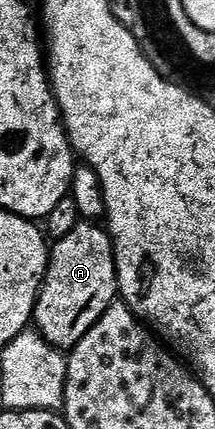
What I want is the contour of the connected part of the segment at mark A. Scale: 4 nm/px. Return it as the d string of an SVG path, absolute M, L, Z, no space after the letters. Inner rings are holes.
M80 223L60 241L50 246L47 259L47 274L43 286L39 288L39 298L35 300L33 325L37 332L55 349L70 351L89 335L89 327L105 315L110 305L116 304L119 291L119 276L115 266L115 243L110 232L99 223Z

